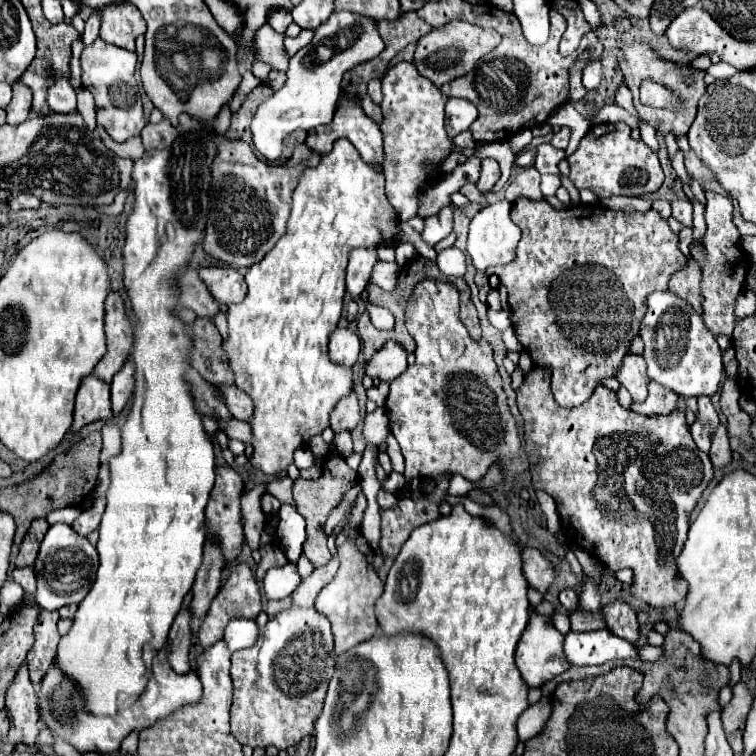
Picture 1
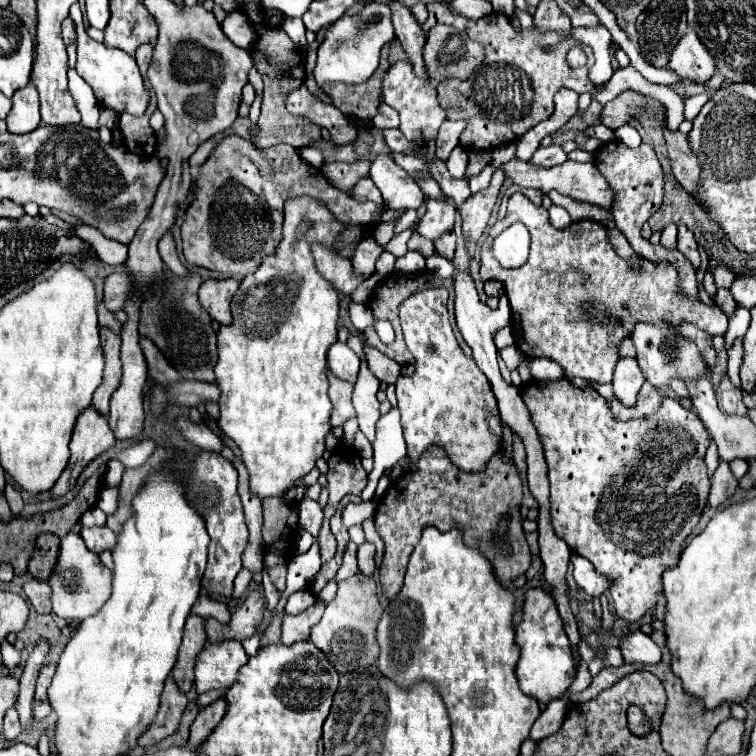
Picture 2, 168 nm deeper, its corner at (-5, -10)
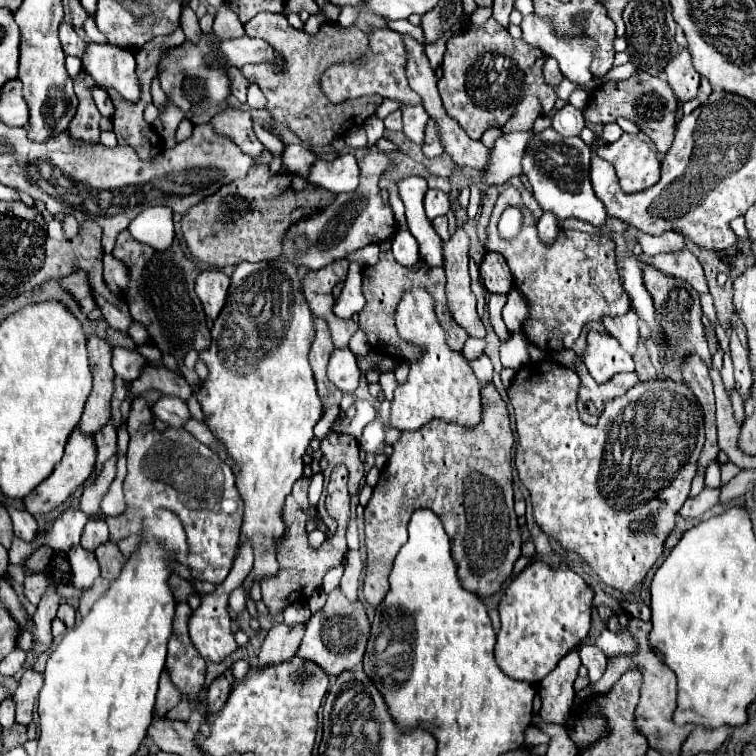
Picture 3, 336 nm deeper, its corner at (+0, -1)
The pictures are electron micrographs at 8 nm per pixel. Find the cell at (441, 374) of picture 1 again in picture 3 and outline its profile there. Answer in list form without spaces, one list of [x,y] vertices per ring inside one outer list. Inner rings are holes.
[[[412,289],[404,295],[396,311],[396,327],[398,333],[402,333],[402,339],[422,345],[426,353],[420,361],[410,363],[408,383],[396,387],[390,411],[390,425],[398,427],[400,431],[418,431],[418,427],[434,417],[466,427],[478,425],[482,419],[480,381],[468,367],[464,355],[448,349],[446,331],[434,315],[434,299],[424,289]]]

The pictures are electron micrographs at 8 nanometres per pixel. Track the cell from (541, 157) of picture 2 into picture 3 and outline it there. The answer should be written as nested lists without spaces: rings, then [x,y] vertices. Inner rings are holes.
[[[502,133],[492,147],[490,165],[482,171],[482,185],[504,185],[508,179],[522,173],[520,159],[526,151],[530,133]]]

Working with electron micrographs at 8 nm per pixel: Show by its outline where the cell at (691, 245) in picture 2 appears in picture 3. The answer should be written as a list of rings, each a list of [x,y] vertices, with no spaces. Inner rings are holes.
[[[688,249],[680,251],[680,253],[660,253],[656,257],[646,257],[644,253],[640,253],[636,259],[640,263],[652,265],[654,269],[662,271],[664,275],[688,281],[694,287],[694,291],[698,291],[700,295],[708,293],[708,285],[706,285],[702,265],[698,263],[698,259]]]

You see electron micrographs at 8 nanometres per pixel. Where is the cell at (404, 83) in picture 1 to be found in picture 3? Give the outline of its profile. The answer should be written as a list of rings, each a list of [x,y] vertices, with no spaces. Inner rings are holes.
[[[370,27],[368,33],[368,49],[358,61],[344,61],[334,63],[322,73],[320,83],[322,93],[332,103],[342,103],[348,99],[356,99],[362,95],[382,95],[390,99],[400,99],[402,105],[406,103],[420,103],[418,95],[410,89],[406,79],[406,45],[404,35],[392,31],[390,27]]]

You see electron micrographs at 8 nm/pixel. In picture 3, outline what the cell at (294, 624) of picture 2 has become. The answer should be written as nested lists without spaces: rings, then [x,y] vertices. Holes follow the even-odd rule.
[[[284,621],[274,623],[274,627],[266,635],[256,667],[268,667],[292,659],[300,647],[302,635],[304,635],[304,625],[288,627]]]

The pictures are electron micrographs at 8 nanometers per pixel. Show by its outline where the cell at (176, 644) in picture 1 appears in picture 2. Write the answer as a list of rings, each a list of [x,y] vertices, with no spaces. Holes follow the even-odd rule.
[[[169,674],[169,678],[165,680],[163,694],[161,694],[161,706],[159,706],[157,718],[137,738],[137,746],[151,746],[159,738],[165,738],[165,736],[173,734],[177,730],[177,724],[179,724],[179,718],[181,718],[185,706],[187,706],[187,696],[183,694],[179,684],[175,682],[173,674]]]

